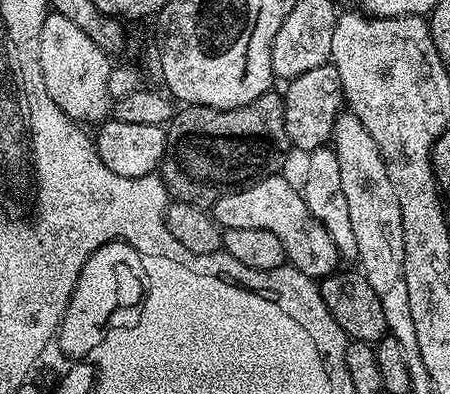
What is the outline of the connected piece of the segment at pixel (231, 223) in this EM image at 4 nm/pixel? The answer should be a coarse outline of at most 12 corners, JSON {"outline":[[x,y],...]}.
{"outline":[[270,174],[220,196],[223,230],[264,230],[285,258],[322,280],[337,244],[302,193]]}

